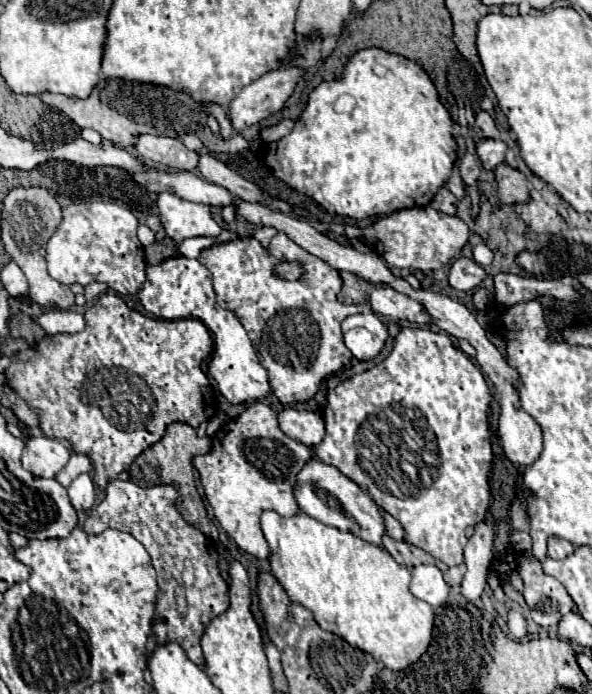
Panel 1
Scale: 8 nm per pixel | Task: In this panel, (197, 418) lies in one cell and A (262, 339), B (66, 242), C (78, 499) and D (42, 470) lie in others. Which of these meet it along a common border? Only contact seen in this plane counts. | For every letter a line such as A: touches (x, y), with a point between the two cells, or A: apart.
A: apart
B: touches (115, 292)
C: touches (93, 481)
D: touches (58, 439)

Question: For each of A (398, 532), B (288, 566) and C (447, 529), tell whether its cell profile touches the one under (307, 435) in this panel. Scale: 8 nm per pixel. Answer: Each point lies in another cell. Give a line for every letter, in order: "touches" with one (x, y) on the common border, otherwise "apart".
A: apart
B: apart
C: touches (325, 429)

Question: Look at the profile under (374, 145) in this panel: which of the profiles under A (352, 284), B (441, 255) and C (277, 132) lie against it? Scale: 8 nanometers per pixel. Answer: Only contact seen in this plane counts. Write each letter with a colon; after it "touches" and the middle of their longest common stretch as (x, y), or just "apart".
A: apart
B: touches (407, 208)
C: touches (287, 134)

